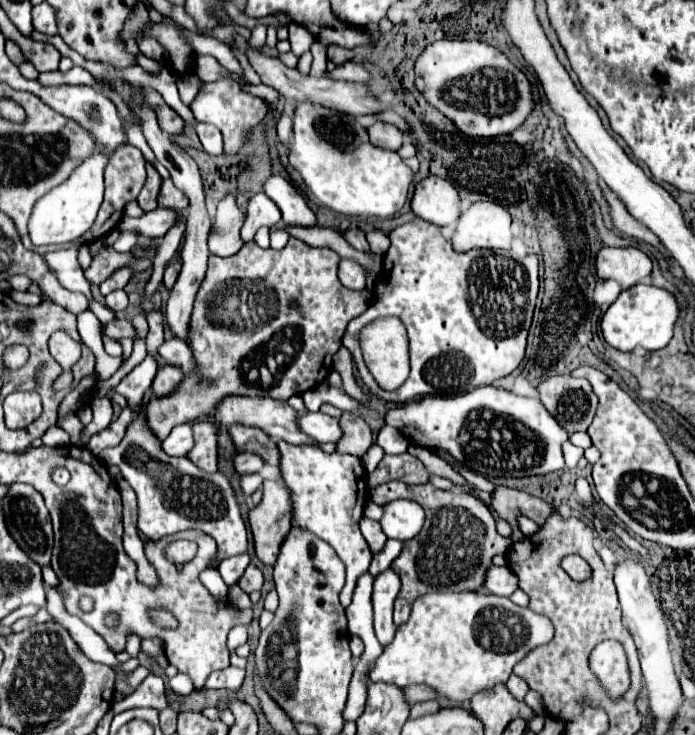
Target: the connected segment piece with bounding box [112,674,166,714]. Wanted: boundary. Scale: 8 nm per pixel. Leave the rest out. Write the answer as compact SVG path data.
M148 674L146 680L124 700L112 704L112 712L120 714L124 710L132 708L156 708L164 710L166 708L166 696L164 696L164 680L160 676Z

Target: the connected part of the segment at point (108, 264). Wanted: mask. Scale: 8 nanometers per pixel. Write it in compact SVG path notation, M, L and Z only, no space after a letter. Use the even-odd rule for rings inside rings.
M104 246L104 250L100 250L100 254L92 260L92 264L84 272L84 276L86 276L86 280L90 284L100 284L114 270L118 270L122 266L130 266L134 272L142 272L142 270L150 270L152 262L150 260L134 260L132 254L120 254L120 252L112 250L112 248Z

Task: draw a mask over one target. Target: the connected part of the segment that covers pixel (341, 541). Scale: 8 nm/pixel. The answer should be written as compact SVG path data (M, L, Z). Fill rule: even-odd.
M284 440L278 442L278 448L280 472L292 492L296 524L328 542L346 566L346 584L340 592L340 602L346 608L352 600L358 576L368 570L372 560L372 552L368 550L368 544L358 528L358 520L364 514L364 504L368 502L368 484L362 460L350 454L326 454L316 446L294 446Z

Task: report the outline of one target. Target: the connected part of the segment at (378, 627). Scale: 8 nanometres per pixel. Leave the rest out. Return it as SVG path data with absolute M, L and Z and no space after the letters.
M388 568L380 572L374 580L374 592L372 592L372 606L374 606L374 630L376 638L382 646L392 642L396 624L392 620L392 604L400 590L400 578L398 574Z

